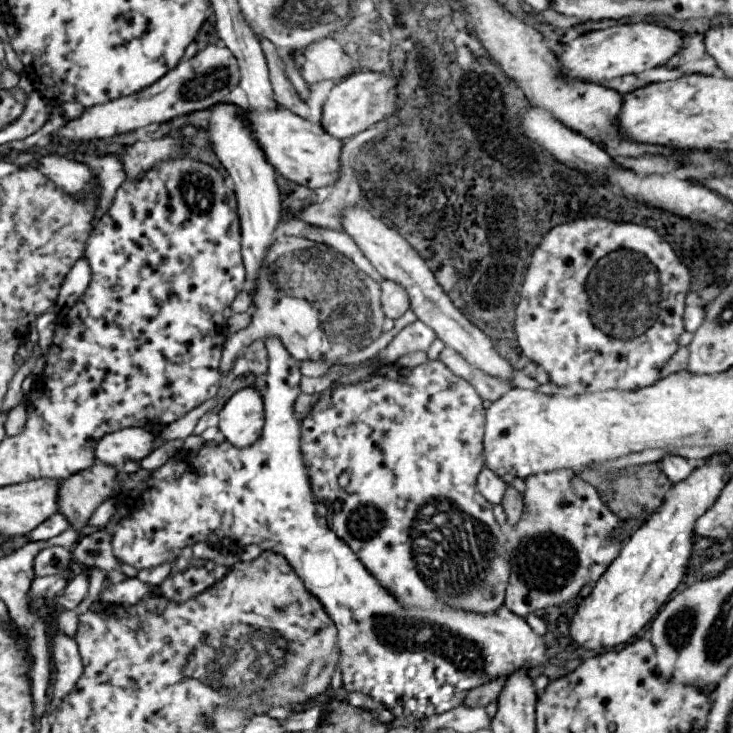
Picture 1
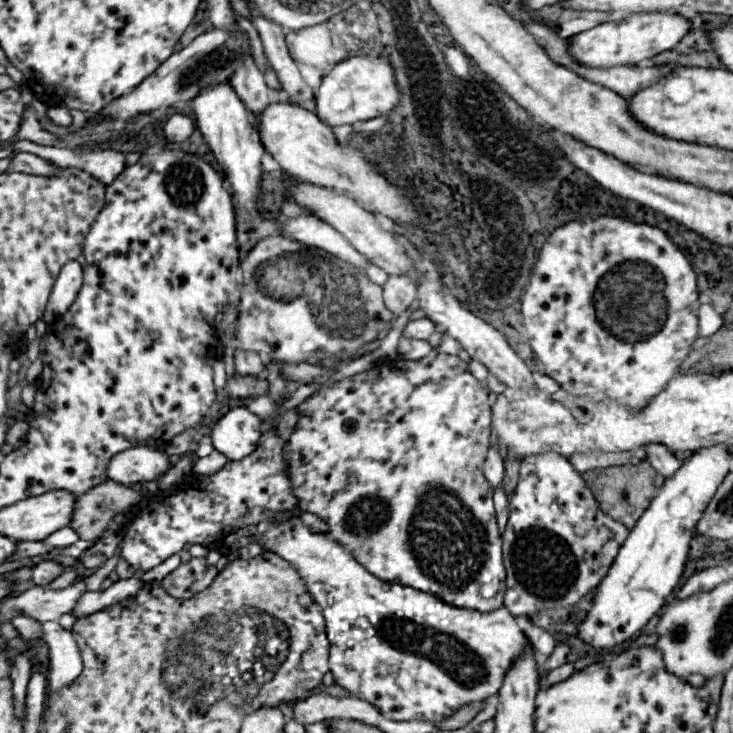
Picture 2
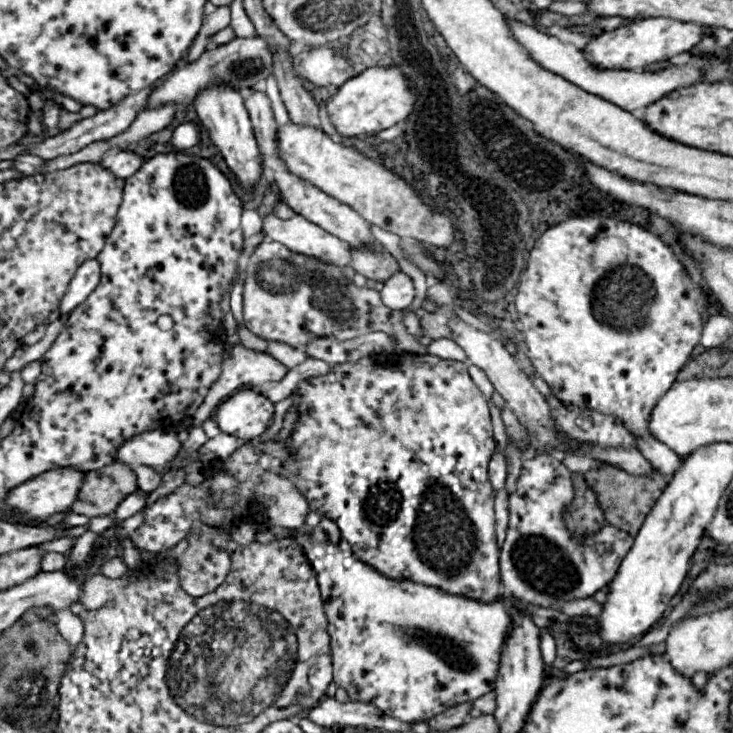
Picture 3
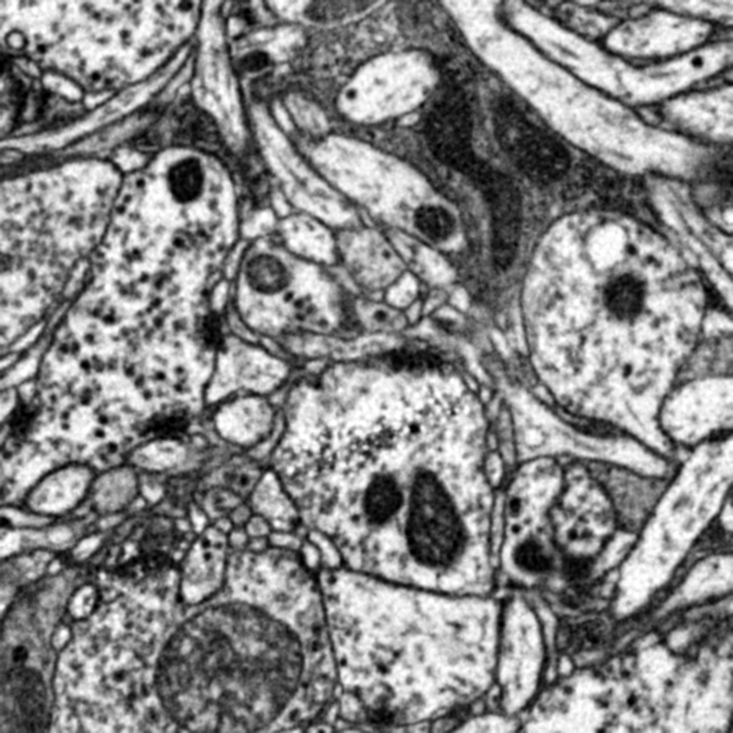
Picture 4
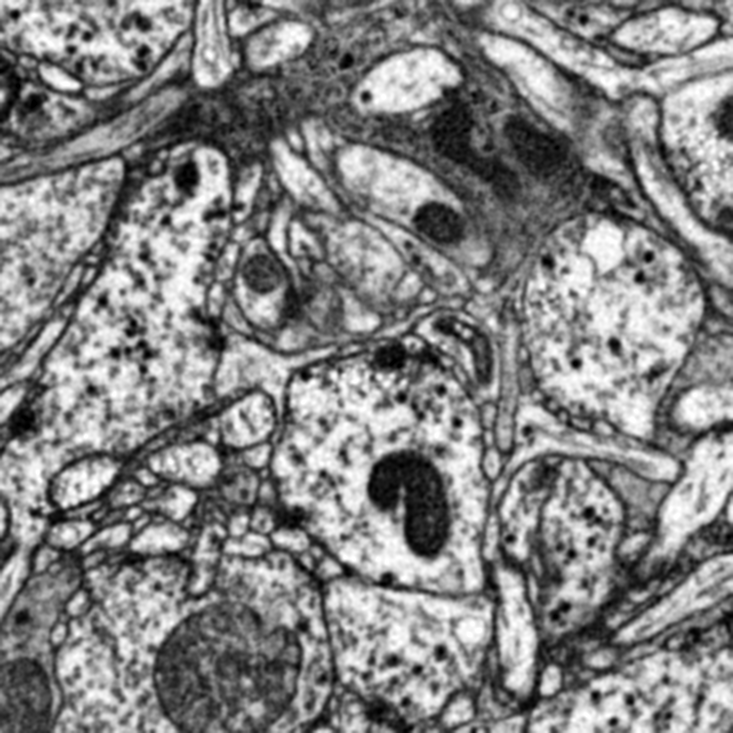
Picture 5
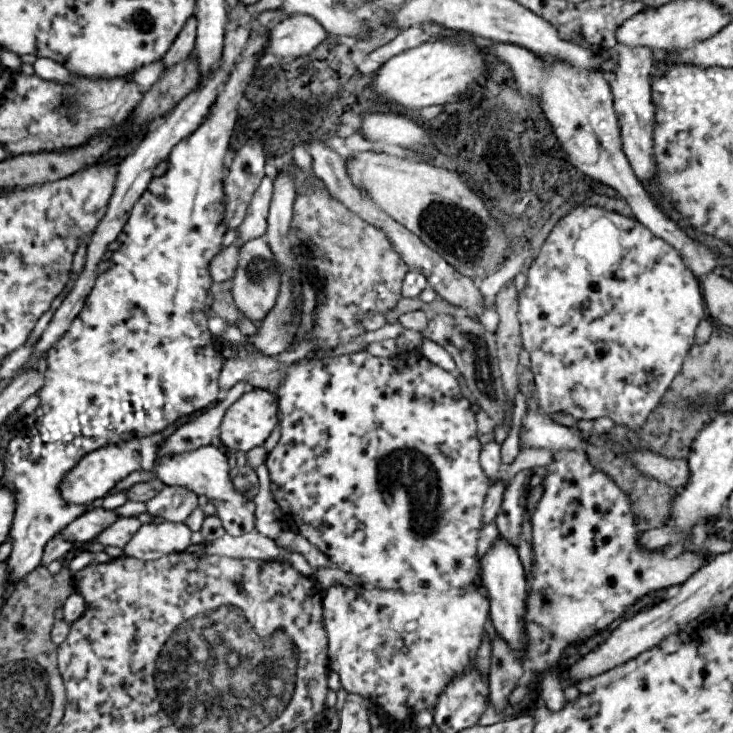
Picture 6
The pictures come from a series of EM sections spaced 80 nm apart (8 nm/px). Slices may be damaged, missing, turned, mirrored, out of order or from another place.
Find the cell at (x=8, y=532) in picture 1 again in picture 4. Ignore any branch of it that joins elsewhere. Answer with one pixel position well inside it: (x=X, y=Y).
(x=62, y=490)

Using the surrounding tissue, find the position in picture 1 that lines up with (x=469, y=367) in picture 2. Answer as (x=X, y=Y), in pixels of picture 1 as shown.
(x=464, y=376)

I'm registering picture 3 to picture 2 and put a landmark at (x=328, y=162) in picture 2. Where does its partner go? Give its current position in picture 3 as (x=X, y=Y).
(x=332, y=173)

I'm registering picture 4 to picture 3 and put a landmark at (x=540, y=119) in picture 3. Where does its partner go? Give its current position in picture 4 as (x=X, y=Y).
(x=546, y=109)

